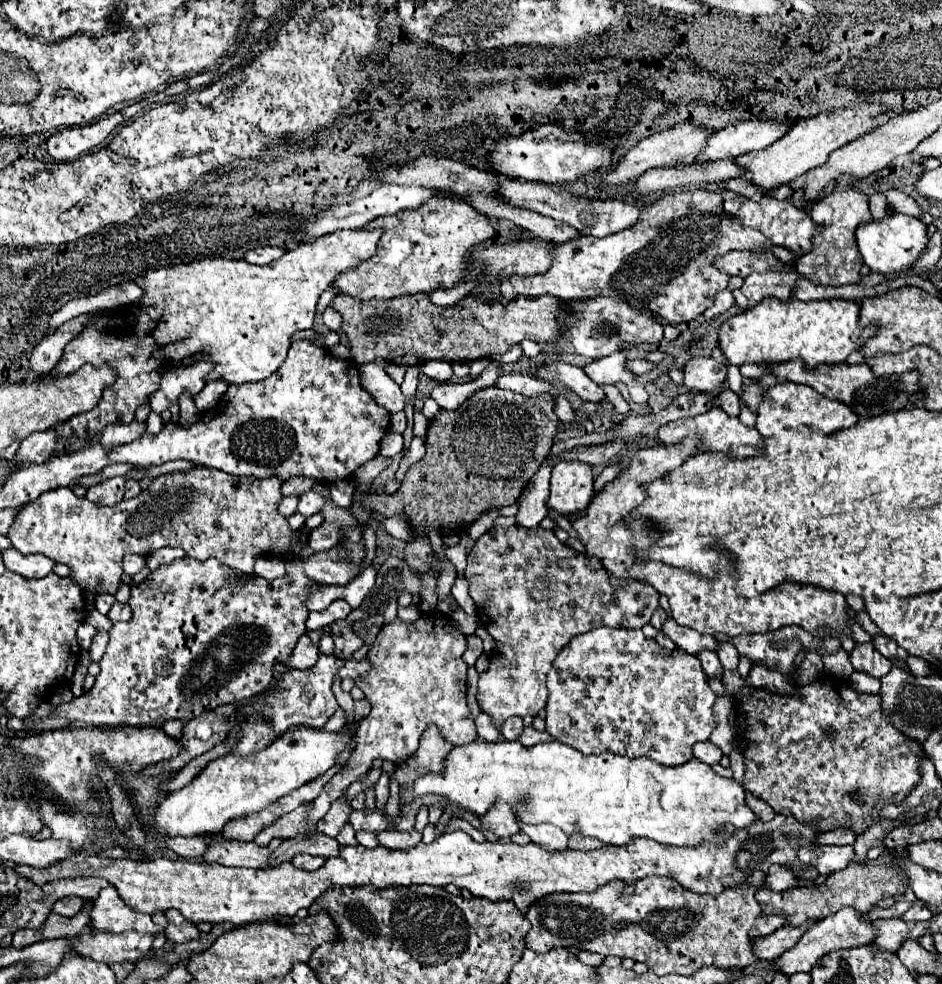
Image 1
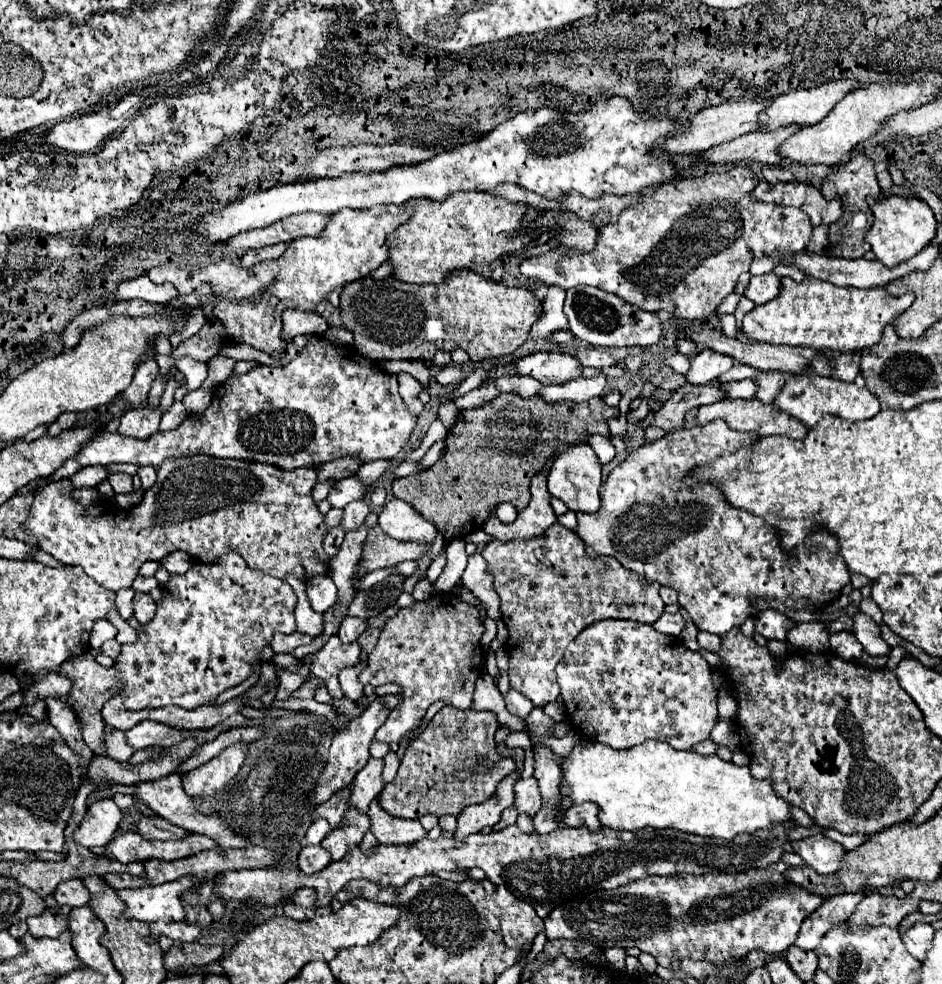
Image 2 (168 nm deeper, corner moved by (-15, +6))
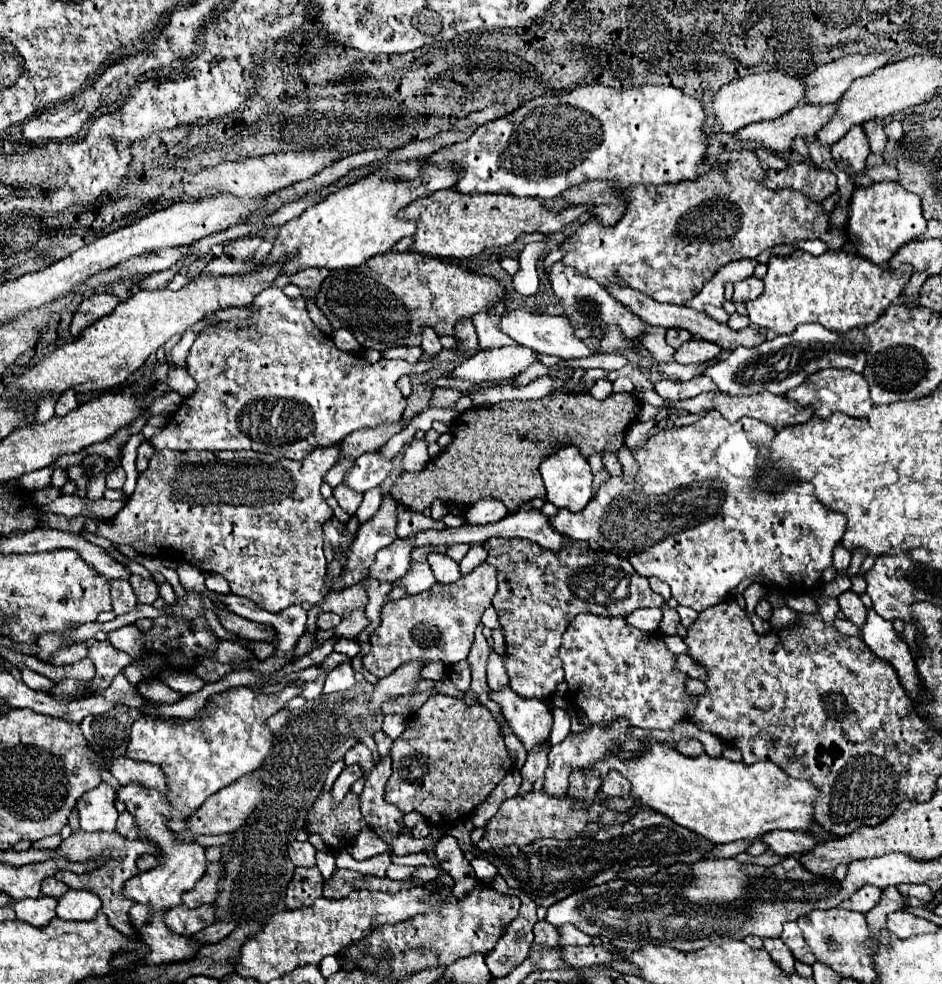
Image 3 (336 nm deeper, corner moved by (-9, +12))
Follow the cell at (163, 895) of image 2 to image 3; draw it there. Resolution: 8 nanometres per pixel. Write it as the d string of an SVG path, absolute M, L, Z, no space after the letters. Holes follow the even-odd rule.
M239 686L209 696L201 710L205 714L199 714L197 718L175 722L141 716L133 722L125 756L161 766L167 792L159 792L157 788L147 788L135 782L119 786L117 790L117 800L121 800L127 806L127 812L135 818L139 838L153 842L161 850L157 854L155 868L133 876L125 884L127 898L151 906L151 910L157 912L179 906L181 894L195 888L207 870L205 848L195 842L179 842L167 828L167 822L189 820L211 794L259 768L273 748L273 734L265 724L267 718L285 708L291 698L301 696L301 692L303 688L285 686L279 692L263 694L255 688Z

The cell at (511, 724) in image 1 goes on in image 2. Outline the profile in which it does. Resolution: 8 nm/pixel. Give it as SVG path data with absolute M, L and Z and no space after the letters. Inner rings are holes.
M509 690L509 694L505 696L505 704L507 704L507 710L509 710L511 714L519 716L521 720L525 720L525 718L529 716L529 712L535 708L535 706L531 704L531 700L523 698L523 694L519 694L519 692L515 692L515 690Z

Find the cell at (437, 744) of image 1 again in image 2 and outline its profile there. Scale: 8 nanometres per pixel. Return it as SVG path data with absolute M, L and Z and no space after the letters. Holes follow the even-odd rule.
M445 706L445 708L441 708L441 710L435 714L435 718L429 722L429 726L423 730L423 734L407 746L405 756L403 756L403 760L401 760L401 766L399 766L399 772L397 772L395 780L393 780L391 784L385 784L385 788L383 788L381 796L379 796L379 804L381 804L381 808L383 808L387 814L395 816L395 818L419 820L419 818L421 818L421 816L425 816L425 814L435 814L435 816L453 814L453 816L457 816L457 814L459 814L465 806L469 806L469 804L481 804L481 802L485 802L487 798L491 798L491 796L493 796L493 792L495 792L495 786L497 786L497 784L499 784L505 776L509 776L509 774L515 770L515 760L513 760L513 758L503 758L503 756L499 756L499 754L497 754L497 750L495 750L495 740L493 740L493 736L495 736L495 730L497 730L497 728L499 728L499 722L497 722L497 718L495 718L495 714L493 714L493 712L477 712L477 710L463 712L463 710L459 710L459 708L447 708L447 706ZM475 756L499 756L499 764L495 764L495 772L473 772L471 777L465 780L455 780L455 772L461 772L463 768L471 768L471 764L475 764Z

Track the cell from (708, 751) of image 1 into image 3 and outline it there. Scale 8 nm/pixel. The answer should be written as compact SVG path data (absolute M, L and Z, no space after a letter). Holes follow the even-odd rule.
M685 738L685 740L679 740L679 742L675 744L675 750L677 750L679 754L685 754L685 756L695 758L695 756L701 756L701 754L703 754L703 744L699 744L697 740Z

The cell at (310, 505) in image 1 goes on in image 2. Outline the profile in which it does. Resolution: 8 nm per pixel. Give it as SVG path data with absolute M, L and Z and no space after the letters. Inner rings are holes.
M351 476L351 478L345 478L345 480L335 482L333 488L329 490L327 500L329 500L329 504L331 504L333 508L343 508L343 506L347 506L349 502L361 500L361 498L367 496L367 494L369 494L369 488L365 488L355 476Z

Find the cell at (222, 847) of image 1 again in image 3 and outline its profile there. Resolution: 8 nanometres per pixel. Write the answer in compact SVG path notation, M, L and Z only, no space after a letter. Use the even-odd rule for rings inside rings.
M109 758L109 772L119 780L119 784L141 782L145 786L153 786L165 790L163 770L157 764L149 762L135 762L131 758Z

